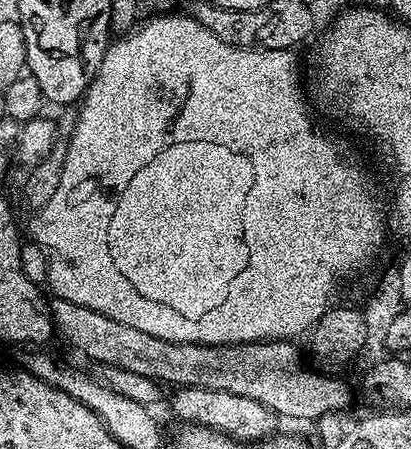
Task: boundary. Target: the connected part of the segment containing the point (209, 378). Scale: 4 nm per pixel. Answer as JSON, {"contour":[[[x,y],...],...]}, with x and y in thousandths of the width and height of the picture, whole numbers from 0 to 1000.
{"contour":[[[144,666],[129,668],[129,679],[122,679],[122,704],[134,739],[156,748],[156,759],[175,777],[187,777],[204,795],[217,795],[224,808],[234,813],[265,813],[268,817],[297,817],[297,826],[328,826],[336,835],[355,835],[365,844],[392,853],[411,849],[418,862],[465,862],[472,866],[518,866],[521,871],[540,871],[560,880],[589,880],[599,889],[618,889],[628,898],[637,898],[647,909],[659,911],[672,922],[674,931],[691,933],[691,929],[713,929],[720,938],[759,938],[759,942],[776,940],[779,931],[800,924],[825,922],[827,911],[837,911],[856,893],[856,866],[837,849],[825,849],[818,840],[796,840],[788,831],[776,831],[769,822],[749,822],[745,806],[730,797],[730,786],[718,777],[718,766],[701,759],[669,759],[664,764],[616,764],[608,768],[436,768],[421,759],[397,759],[370,746],[355,746],[355,737],[336,737],[336,728],[316,728],[307,719],[287,719],[287,710],[268,710],[258,702],[248,702],[238,693],[229,693],[219,684],[200,684],[190,675],[170,675],[168,670],[151,670]]]}

